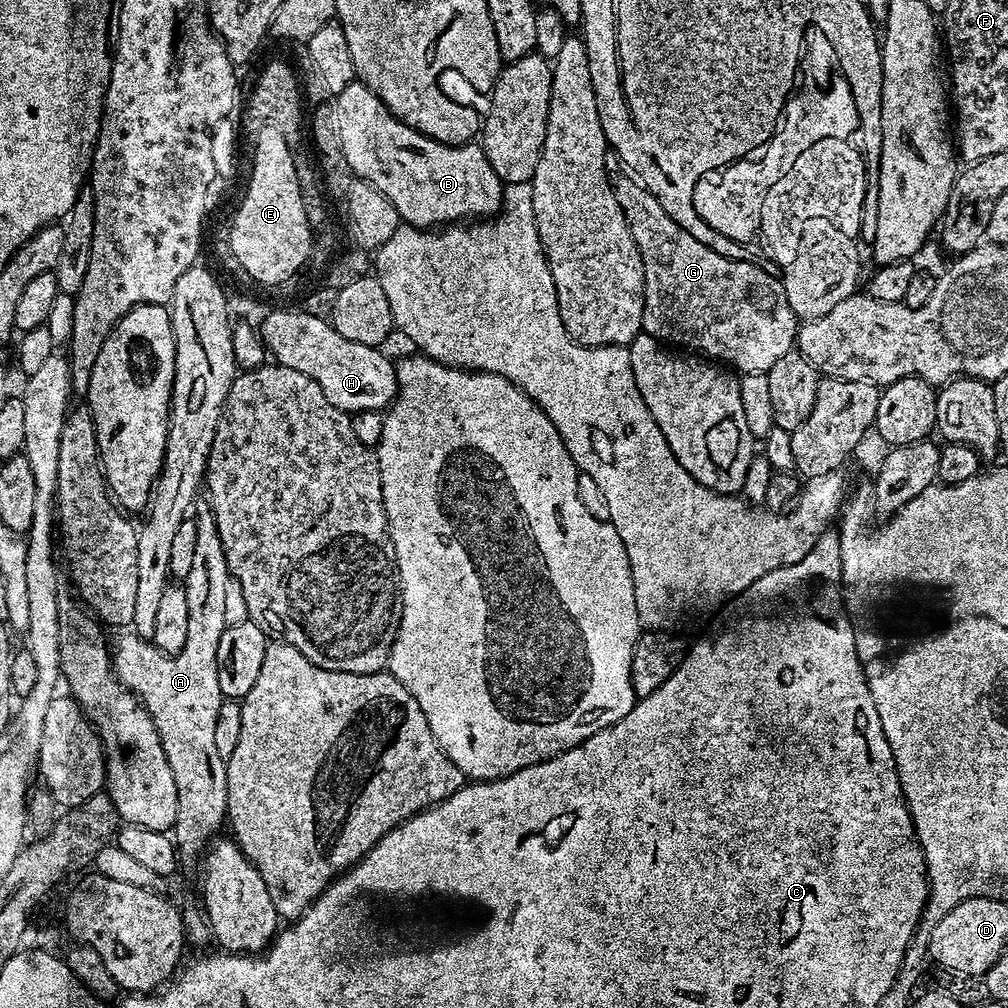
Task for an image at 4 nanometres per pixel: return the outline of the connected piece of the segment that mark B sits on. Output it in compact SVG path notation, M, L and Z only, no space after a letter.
M359 82L335 93L334 100L346 162L359 179L388 196L405 225L436 230L469 218L491 218L499 212L504 184L479 143L443 144L424 136L403 124Z

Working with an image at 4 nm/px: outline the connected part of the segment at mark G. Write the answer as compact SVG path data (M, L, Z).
M617 179L614 187L618 206L622 206L622 214L626 214L630 234L634 234L634 242L638 242L644 263L643 331L661 342L683 346L713 361L723 362L740 374L771 372L778 358L793 351L798 331L798 317L786 298L783 279L779 275L771 276L766 269L748 260L731 260L723 256L711 243L703 244L696 232L682 230L682 226L678 226L678 222L674 222L674 218L662 210L662 202L658 202L658 198L654 198L654 194L650 194L639 179L631 179Z

